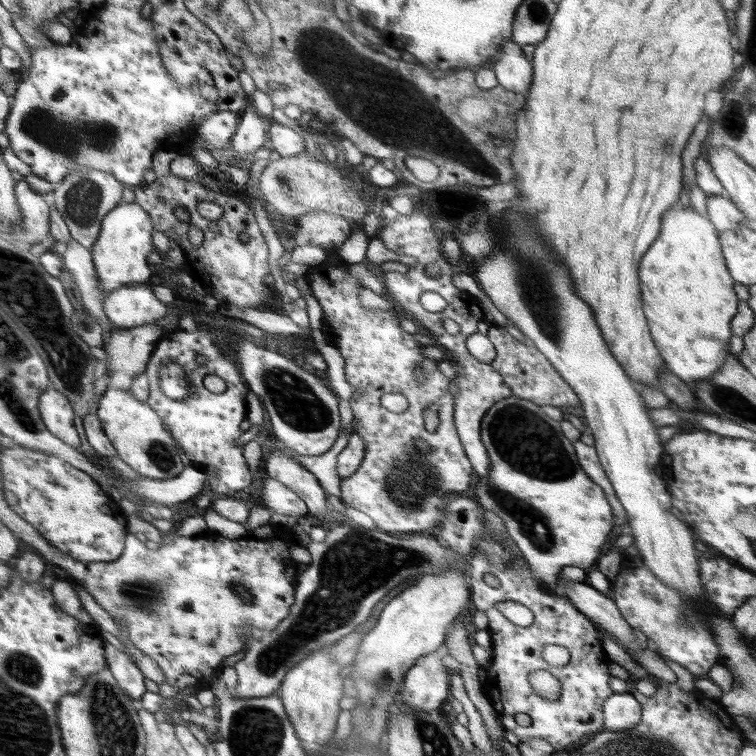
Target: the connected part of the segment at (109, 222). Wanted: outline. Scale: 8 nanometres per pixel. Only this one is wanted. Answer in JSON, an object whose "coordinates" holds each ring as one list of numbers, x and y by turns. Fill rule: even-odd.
{"coordinates":[[120,203,113,208,101,223,101,233,92,250,92,259,100,280,100,291,105,295,134,283,151,283,152,267,148,256,156,252,152,245,152,234,155,231,148,213,138,204]]}

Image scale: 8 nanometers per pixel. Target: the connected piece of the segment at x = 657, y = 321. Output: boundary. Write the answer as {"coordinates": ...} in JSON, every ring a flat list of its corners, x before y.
{"coordinates":[[675,204,662,215,660,234,640,260,638,274,643,313,650,326,654,344,664,358,664,366,684,382,704,380,712,376,732,354,728,346,733,335,731,322,738,312,740,300,734,291,736,282,728,272,722,254,719,234,709,218,700,215,693,208]]}

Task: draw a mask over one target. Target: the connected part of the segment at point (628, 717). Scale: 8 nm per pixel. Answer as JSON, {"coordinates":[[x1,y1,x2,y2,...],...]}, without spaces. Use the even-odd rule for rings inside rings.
{"coordinates":[[631,692,614,693,604,701,602,716,604,731,620,732,636,727,642,717,642,708]]}

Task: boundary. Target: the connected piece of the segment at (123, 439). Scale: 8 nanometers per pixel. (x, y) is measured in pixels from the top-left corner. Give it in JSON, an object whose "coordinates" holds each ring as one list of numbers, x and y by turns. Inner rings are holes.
{"coordinates":[[108,388,99,396,96,405,97,417,102,423,104,434,110,439,117,457,130,468,144,477,160,480,170,480,182,472,185,466,180,461,175,438,164,428,163,419,147,402,138,401,131,391]]}

